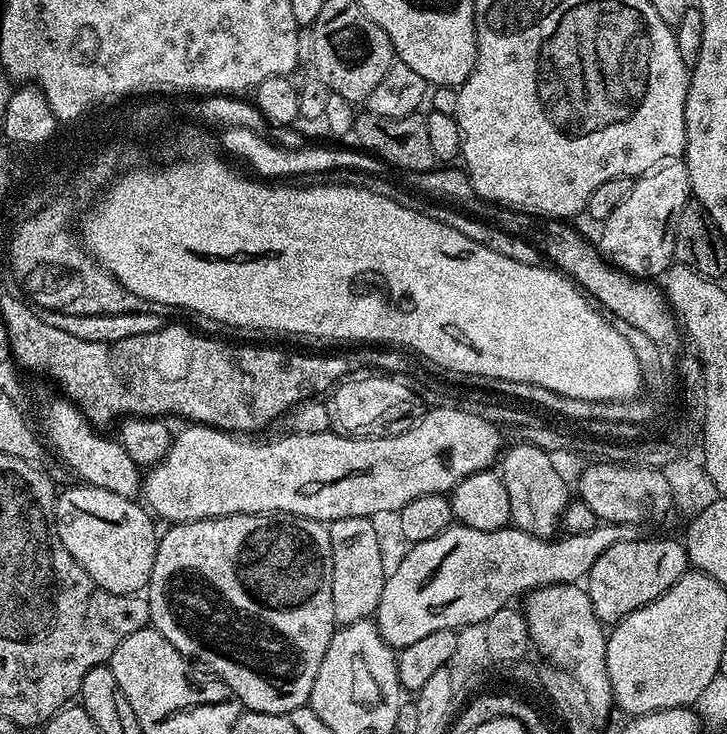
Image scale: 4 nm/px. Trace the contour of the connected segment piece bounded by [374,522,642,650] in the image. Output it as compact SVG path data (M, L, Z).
M597 523L594 530L590 530L590 534L582 534L581 536L561 535L559 538L548 539L543 536L531 536L529 532L523 532L518 527L509 526L507 528L499 528L498 530L474 530L467 528L465 524L456 524L447 528L442 534L438 534L438 538L430 538L426 542L418 542L411 545L407 550L408 553L401 558L396 564L396 569L387 573L384 581L384 589L382 590L382 598L378 602L374 619L376 628L380 631L380 636L394 650L411 646L413 642L419 642L422 638L426 638L426 634L434 634L434 630L461 630L460 628L468 628L471 624L477 626L483 625L491 616L498 614L498 610L509 607L513 603L512 599L523 597L525 594L534 591L535 588L541 588L547 584L575 584L583 581L587 577L589 570L594 566L594 562L598 562L598 558L602 558L602 554L606 550L610 550L610 546L614 546L614 542L630 542L631 540L639 540L642 536L641 525L638 524L606 524Z

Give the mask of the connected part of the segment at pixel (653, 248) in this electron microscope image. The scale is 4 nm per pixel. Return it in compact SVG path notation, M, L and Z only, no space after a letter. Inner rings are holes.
M669 162L645 172L633 183L626 202L602 222L598 247L617 268L631 276L656 278L668 271L674 257L674 234L678 214L688 204L692 187L688 181L688 165Z

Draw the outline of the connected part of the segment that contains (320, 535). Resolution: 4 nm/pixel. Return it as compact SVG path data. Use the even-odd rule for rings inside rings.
M242 514L241 516L216 516L213 520L188 520L184 524L165 527L156 542L156 557L152 573L148 579L146 595L150 606L150 624L161 632L182 655L197 665L205 664L207 671L215 679L221 680L239 698L247 711L262 714L286 714L308 704L314 690L314 678L318 678L318 666L326 658L326 646L337 630L334 618L334 594L330 594L332 581L332 547L330 534L321 521L305 516L287 514Z

